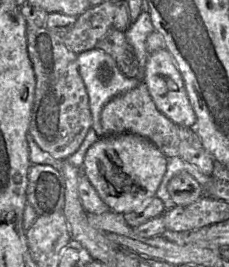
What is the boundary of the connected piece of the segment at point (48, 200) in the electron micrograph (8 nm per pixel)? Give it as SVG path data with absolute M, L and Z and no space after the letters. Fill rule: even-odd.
M33 165L28 170L27 204L38 216L62 212L65 183L59 170L50 165Z

